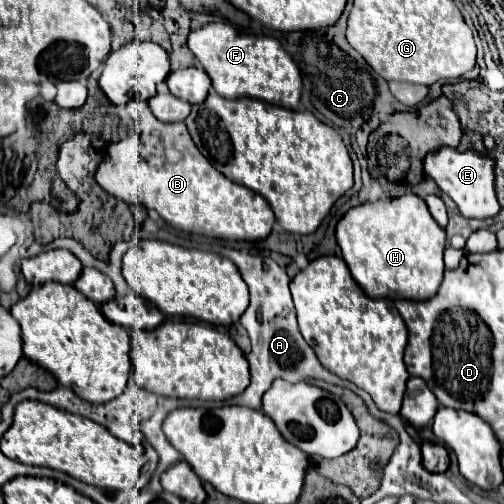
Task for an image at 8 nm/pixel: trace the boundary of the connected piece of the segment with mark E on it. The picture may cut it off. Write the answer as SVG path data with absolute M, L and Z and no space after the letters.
M444 145L426 155L424 169L426 169L426 175L432 177L436 185L458 205L464 217L478 217L478 219L494 217L502 209L494 191L496 185L494 185L494 173L492 173L492 157L488 157L486 153L478 153L472 149L458 151L454 147Z

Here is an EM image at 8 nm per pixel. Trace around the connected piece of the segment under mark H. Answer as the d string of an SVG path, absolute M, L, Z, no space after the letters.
M408 193L396 199L382 197L374 203L362 203L354 209L350 209L336 225L336 241L342 249L344 261L354 277L354 281L364 289L364 293L372 299L412 299L412 301L424 301L428 297L436 295L436 289L440 287L442 273L444 273L444 249L446 249L446 231L436 225L432 219L426 203L422 197Z

